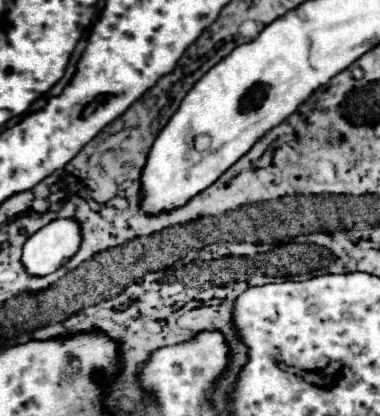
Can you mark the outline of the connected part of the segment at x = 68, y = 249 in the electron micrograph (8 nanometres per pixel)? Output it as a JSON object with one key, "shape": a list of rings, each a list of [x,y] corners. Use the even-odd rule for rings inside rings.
{"shape":[[[53,220],[37,230],[23,246],[23,264],[33,276],[45,276],[63,266],[81,246],[81,224],[77,220]]]}

